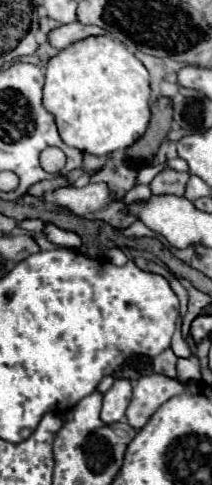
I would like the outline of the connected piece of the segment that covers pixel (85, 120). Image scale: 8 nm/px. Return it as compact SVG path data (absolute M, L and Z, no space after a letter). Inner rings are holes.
M111 36L83 38L47 64L43 104L55 116L67 146L103 156L131 146L149 124L149 72L119 40Z

